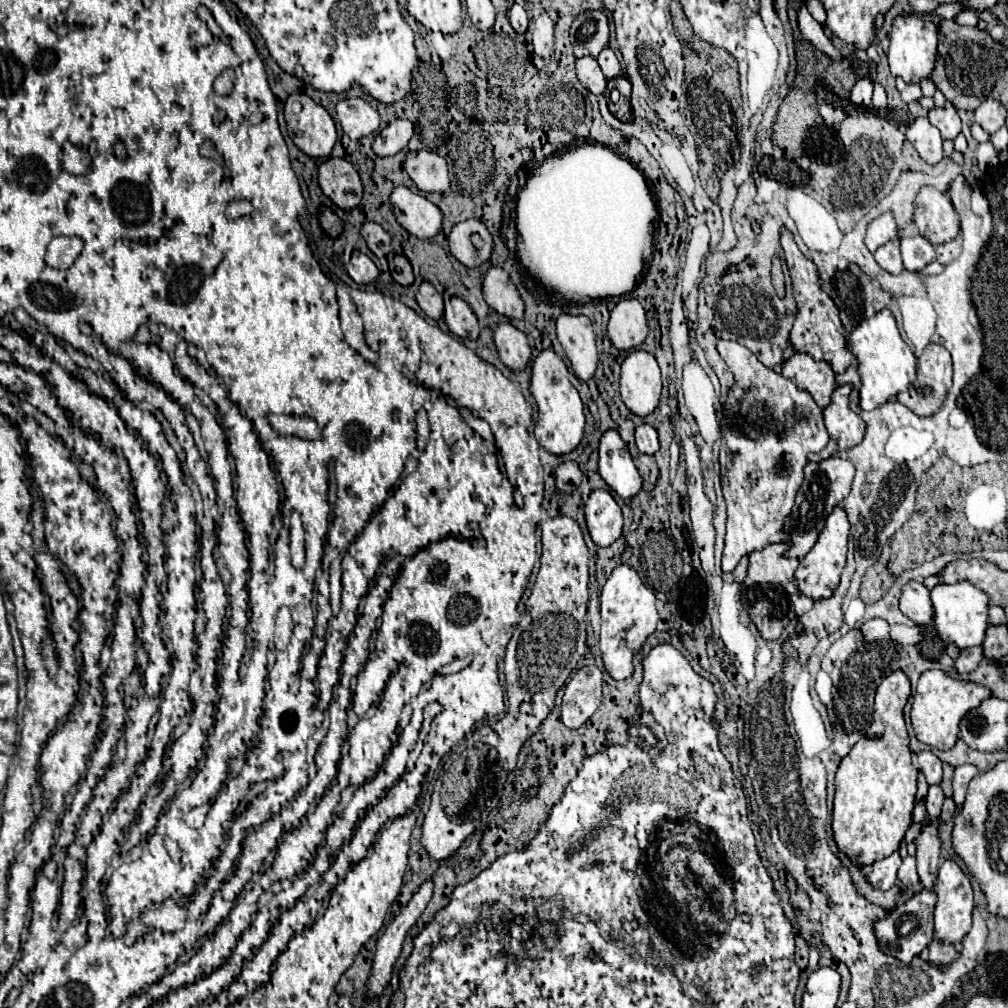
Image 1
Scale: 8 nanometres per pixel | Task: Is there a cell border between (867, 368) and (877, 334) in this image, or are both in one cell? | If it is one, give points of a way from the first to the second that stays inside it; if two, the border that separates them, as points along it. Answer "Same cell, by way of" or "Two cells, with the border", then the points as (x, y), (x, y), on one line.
Same cell, by way of (865, 351)

